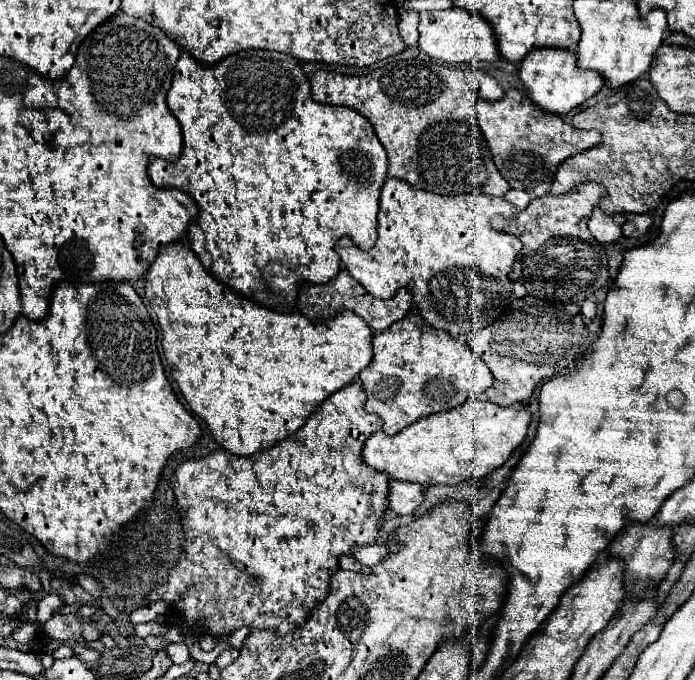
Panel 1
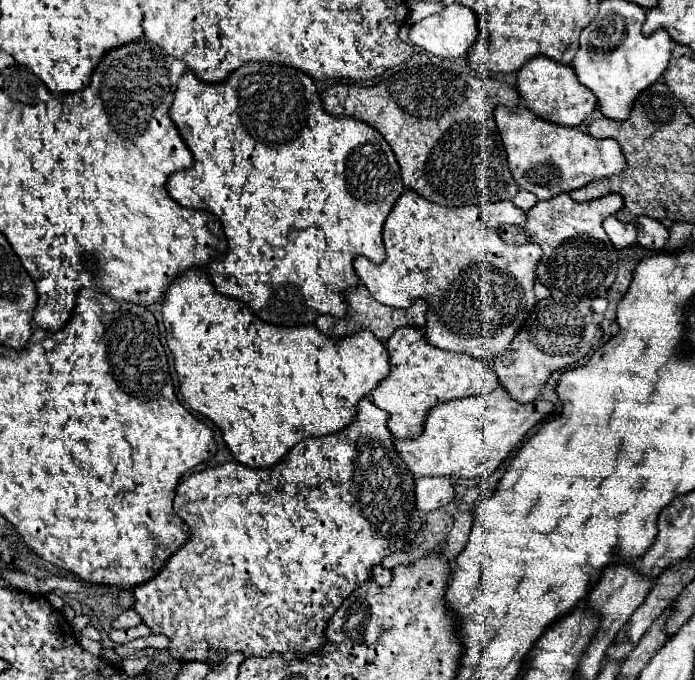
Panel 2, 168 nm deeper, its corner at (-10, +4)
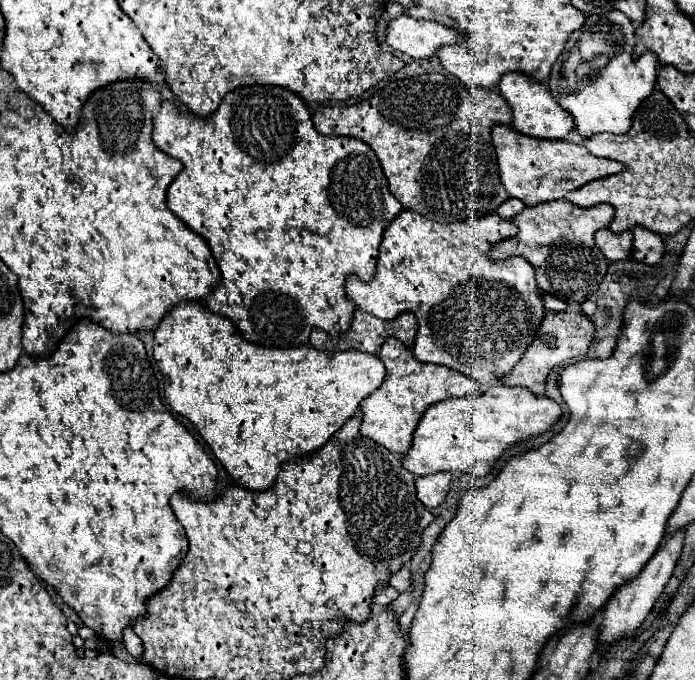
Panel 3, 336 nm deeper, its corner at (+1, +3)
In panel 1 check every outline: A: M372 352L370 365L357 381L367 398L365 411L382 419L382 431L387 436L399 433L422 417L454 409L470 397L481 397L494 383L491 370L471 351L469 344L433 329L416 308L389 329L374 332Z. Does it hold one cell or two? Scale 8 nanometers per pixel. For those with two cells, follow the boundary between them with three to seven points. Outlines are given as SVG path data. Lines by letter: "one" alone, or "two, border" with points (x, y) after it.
A: one

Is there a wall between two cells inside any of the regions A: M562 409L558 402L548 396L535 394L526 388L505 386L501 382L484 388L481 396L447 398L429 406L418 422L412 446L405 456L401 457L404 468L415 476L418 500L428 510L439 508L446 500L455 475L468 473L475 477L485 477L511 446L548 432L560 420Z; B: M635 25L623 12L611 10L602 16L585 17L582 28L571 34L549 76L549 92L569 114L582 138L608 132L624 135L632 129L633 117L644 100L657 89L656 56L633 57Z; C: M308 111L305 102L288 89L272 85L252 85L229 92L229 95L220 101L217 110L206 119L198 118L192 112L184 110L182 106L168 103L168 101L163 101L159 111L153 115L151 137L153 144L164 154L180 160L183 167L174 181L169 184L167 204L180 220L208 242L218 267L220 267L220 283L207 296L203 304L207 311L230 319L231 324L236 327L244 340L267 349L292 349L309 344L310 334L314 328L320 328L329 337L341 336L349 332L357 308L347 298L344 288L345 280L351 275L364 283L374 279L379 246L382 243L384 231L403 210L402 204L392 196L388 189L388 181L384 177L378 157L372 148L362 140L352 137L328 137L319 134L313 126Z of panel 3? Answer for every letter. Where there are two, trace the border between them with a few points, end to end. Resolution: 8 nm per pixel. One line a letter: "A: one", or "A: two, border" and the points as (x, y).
A: two, border (455, 474), (447, 471), (438, 471), (415, 477)
B: one
C: one

